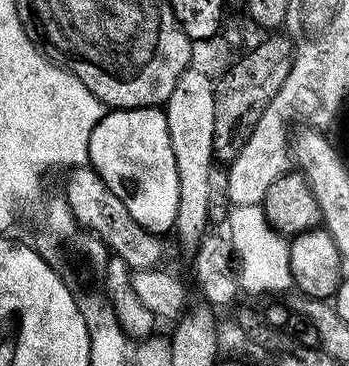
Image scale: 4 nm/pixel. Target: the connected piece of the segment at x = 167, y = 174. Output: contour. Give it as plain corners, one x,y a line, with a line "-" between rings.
110,109
91,132
88,165
127,204
127,212
143,228
158,236
173,230
175,212
179,212
179,172
175,168
175,152
171,152
164,109

